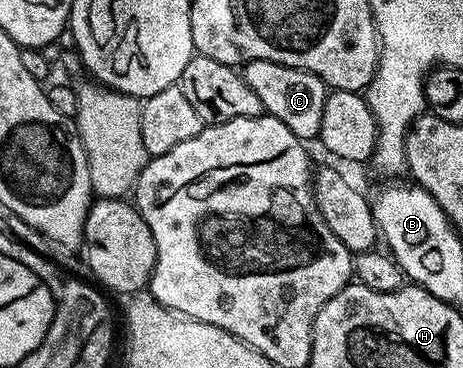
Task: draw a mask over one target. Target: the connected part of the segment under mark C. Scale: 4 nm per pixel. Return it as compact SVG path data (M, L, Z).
M254 60L245 62L242 73L246 84L250 84L250 89L262 100L264 112L271 114L273 118L282 120L294 136L301 140L315 139L322 128L322 112L326 108L330 90L325 86L322 79L314 76L305 70L283 66L270 60Z

